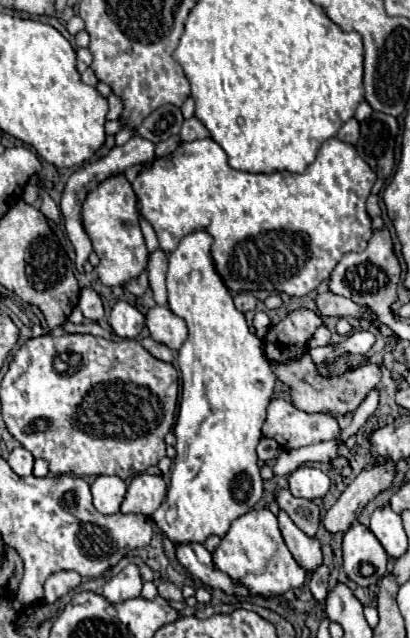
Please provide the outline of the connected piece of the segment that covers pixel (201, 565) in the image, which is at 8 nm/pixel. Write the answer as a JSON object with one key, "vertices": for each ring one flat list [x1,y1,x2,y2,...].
{"vertices":[[185,543,185,545,175,545,177,561,197,579,201,579,205,585,213,589,221,589,229,595,249,595,249,589,243,585,233,583,225,573,217,571,213,567,211,553,201,545,201,543]]}

